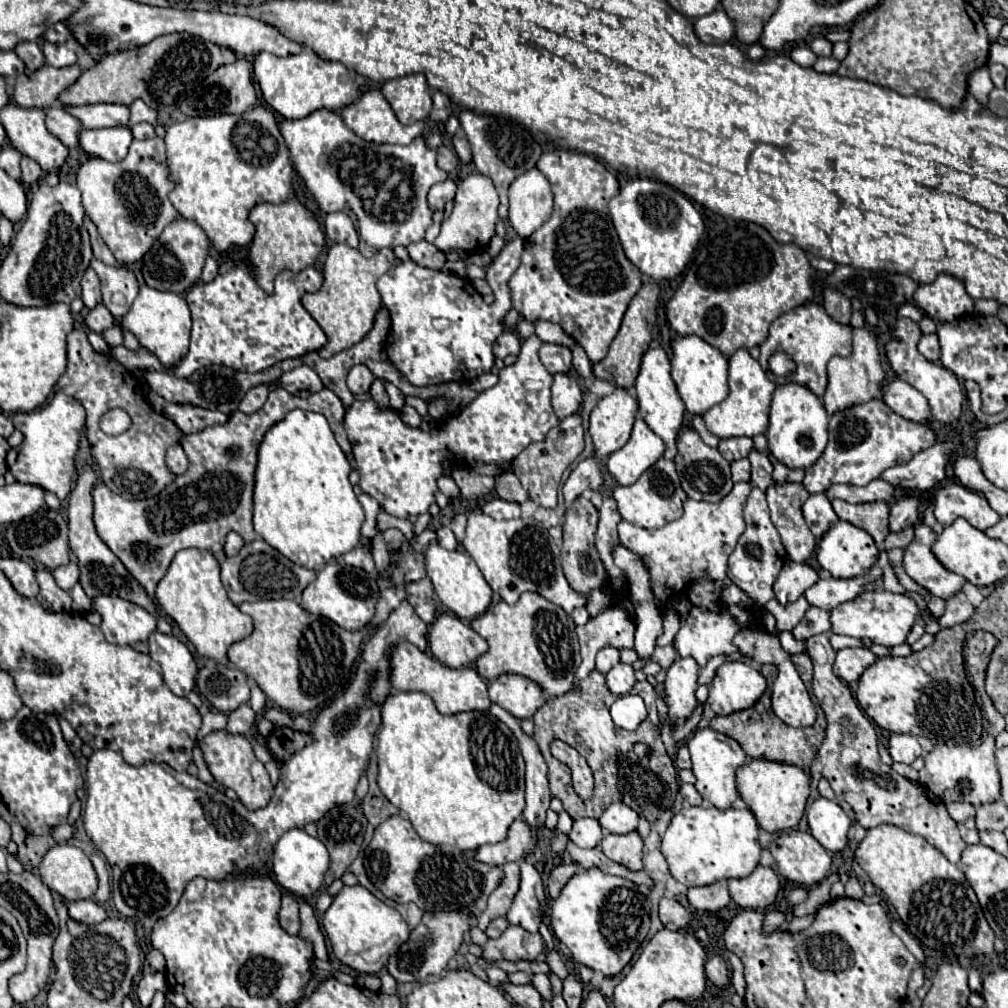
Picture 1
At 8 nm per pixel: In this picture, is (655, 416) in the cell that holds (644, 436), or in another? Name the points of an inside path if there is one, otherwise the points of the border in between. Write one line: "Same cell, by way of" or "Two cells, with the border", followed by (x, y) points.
Two cells, with the border (637, 416), (642, 417), (648, 424), (648, 427), (666, 442), (667, 449), (664, 456)

